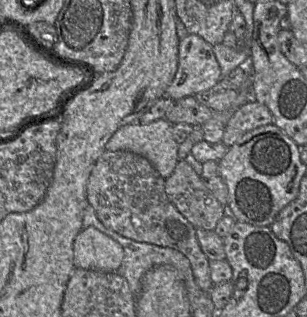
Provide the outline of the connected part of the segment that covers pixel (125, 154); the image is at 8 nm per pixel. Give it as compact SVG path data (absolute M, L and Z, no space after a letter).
M104 151L97 159L88 179L87 201L98 219L108 228L137 242L169 247L181 252L190 262L198 287L209 292L213 286L209 260L203 253L196 229L168 200L165 179L144 157L129 151Z

